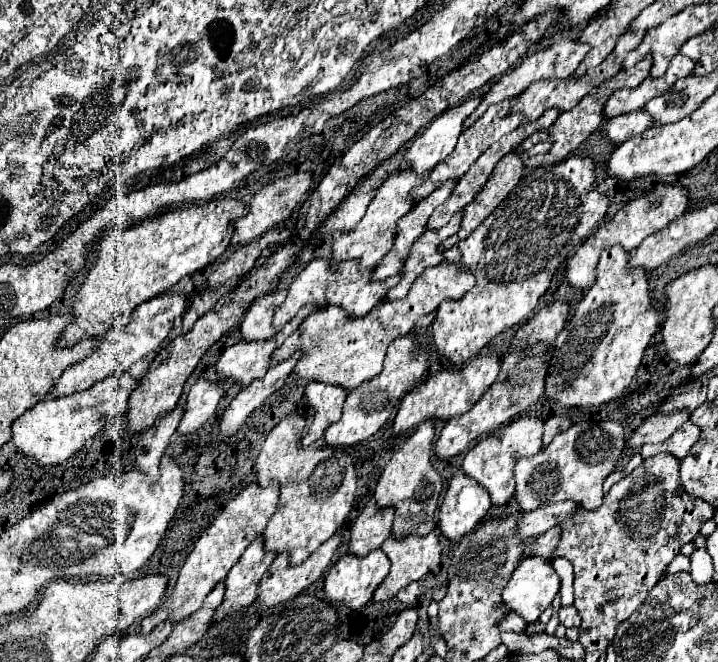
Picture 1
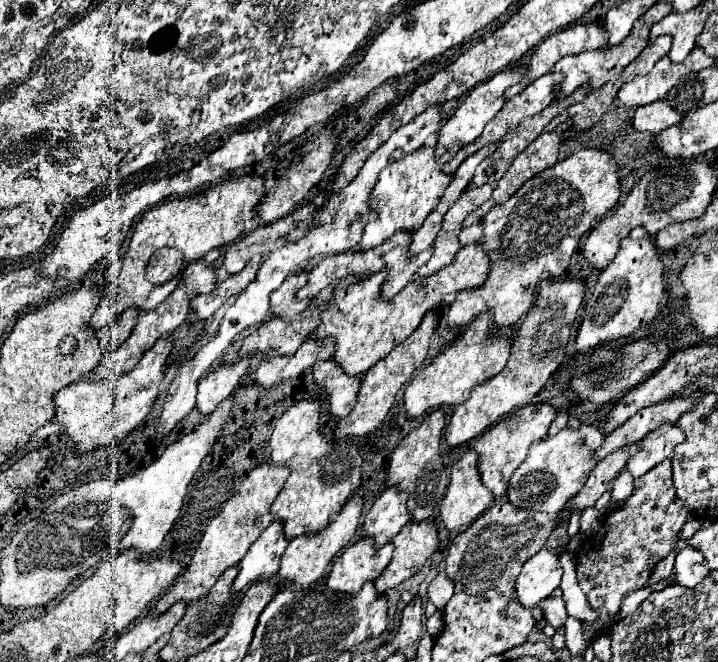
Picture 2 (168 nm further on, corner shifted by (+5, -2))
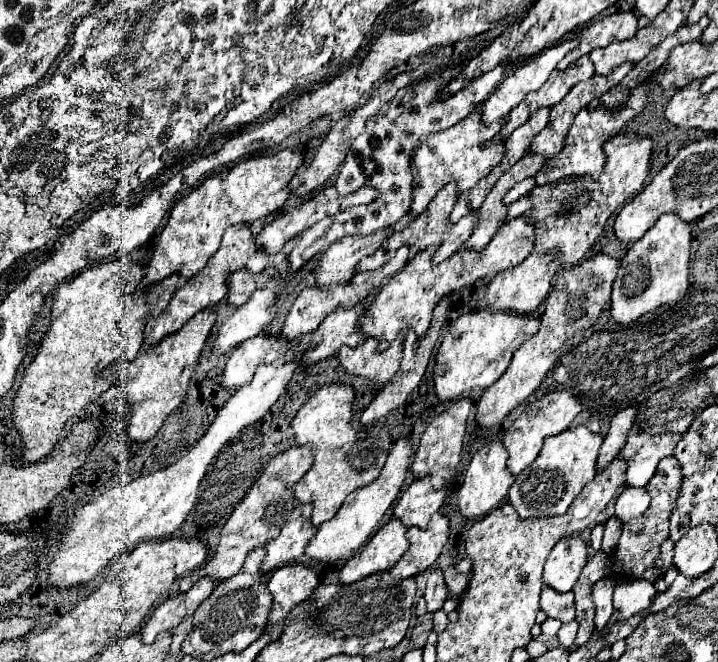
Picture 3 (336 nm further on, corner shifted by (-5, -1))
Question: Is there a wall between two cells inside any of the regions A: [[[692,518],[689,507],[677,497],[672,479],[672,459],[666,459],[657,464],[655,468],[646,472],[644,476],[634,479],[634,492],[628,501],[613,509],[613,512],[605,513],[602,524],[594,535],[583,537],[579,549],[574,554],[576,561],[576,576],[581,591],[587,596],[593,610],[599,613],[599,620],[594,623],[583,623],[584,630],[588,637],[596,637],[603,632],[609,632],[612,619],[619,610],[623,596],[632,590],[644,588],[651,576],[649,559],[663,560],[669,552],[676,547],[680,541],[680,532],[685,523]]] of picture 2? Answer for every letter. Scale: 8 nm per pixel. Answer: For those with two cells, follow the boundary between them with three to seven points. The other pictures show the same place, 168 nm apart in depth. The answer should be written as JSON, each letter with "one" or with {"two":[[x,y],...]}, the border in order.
{"A":"one"}

